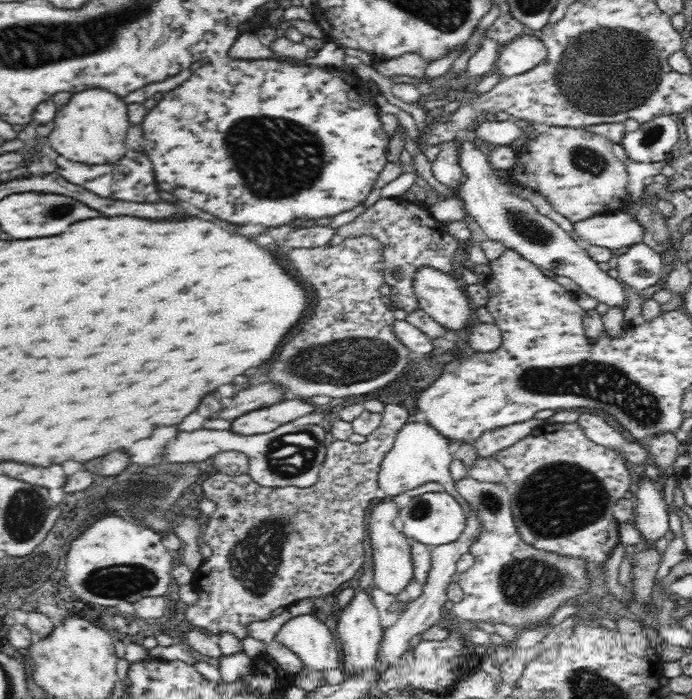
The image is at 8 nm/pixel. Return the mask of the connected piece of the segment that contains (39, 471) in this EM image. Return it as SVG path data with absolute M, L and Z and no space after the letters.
M2 464L4 472L16 480L24 480L25 483L34 484L41 488L64 488L68 476L64 474L62 466L52 468L36 468L36 466L24 466L24 464Z

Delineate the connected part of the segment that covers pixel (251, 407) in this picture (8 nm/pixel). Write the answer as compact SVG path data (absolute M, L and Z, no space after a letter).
M260 384L256 388L244 389L236 392L228 406L224 406L220 412L216 412L210 420L222 418L233 421L235 418L249 412L270 406L276 401L285 399L284 394L275 384Z

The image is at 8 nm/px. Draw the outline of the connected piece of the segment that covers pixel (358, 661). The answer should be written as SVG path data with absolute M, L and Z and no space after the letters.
M356 588L356 596L344 608L344 612L340 614L335 632L336 636L339 637L338 642L342 646L341 663L344 663L344 669L341 670L348 670L352 675L356 675L360 674L362 670L370 668L376 662L383 639L380 614L378 614L376 606L372 603L371 597L368 597L364 591Z

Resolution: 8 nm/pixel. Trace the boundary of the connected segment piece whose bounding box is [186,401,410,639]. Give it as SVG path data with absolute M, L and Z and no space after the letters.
M402 402L386 403L383 409L382 424L374 432L366 435L364 442L350 442L347 440L336 439L332 442L325 451L325 459L320 464L318 480L312 486L302 488L296 485L285 487L265 487L262 486L249 475L249 473L240 473L239 475L229 475L226 473L215 473L204 480L202 488L206 499L216 502L216 508L214 512L209 516L207 529L204 530L204 544L212 549L212 554L207 561L204 561L200 567L194 570L194 578L192 578L191 584L198 593L199 601L195 605L190 605L186 611L186 618L194 626L200 626L203 630L211 630L214 634L220 630L229 630L233 632L239 638L246 638L247 632L245 624L255 620L263 620L270 618L270 612L276 608L286 607L287 605L293 605L298 600L304 600L306 598L315 598L320 596L328 596L328 594L336 593L338 588L344 583L351 583L354 585L356 578L358 577L358 571L361 570L362 564L364 564L364 546L360 542L364 542L366 538L366 526L364 526L364 516L366 516L366 510L370 510L372 500L374 498L381 499L387 497L382 487L378 484L378 472L380 466L382 466L382 460L384 456L390 452L393 447L396 435L399 430L408 422L408 416L410 414L410 408Z

